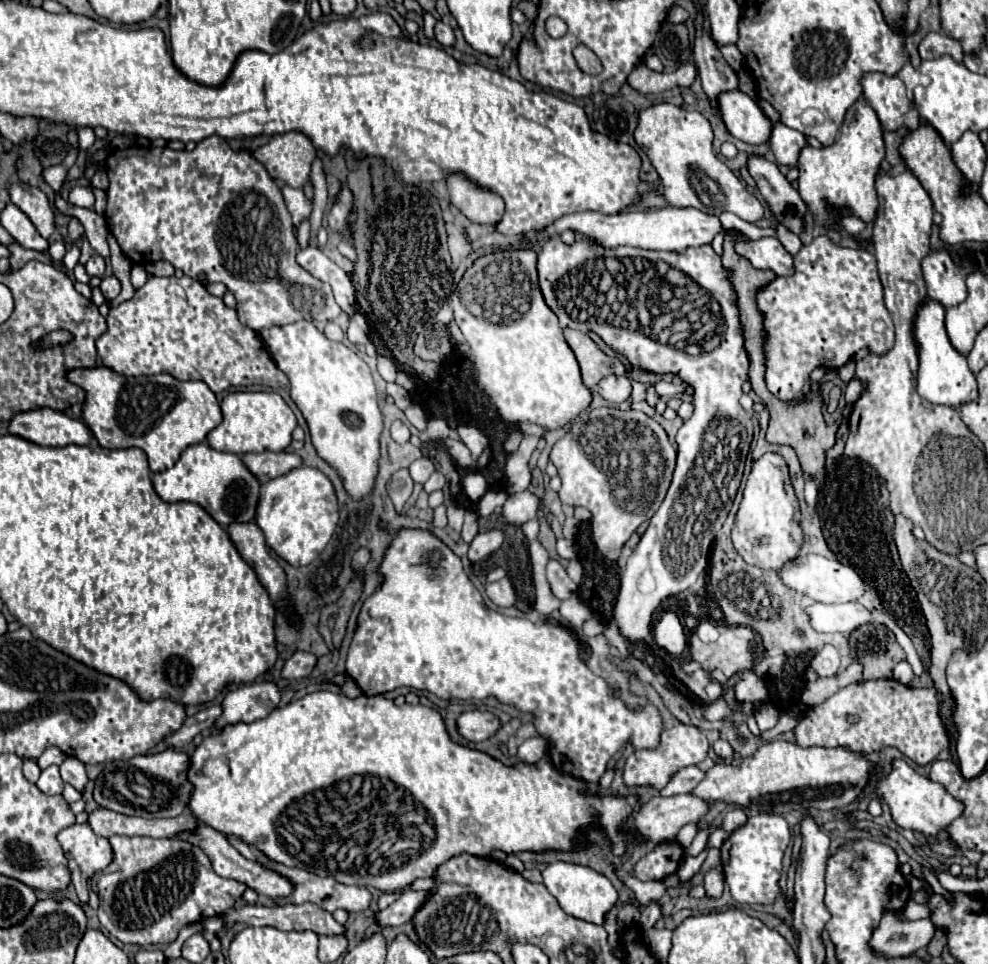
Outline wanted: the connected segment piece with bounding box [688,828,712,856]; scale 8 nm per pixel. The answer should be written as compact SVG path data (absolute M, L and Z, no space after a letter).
M706 828L706 830L702 830L702 832L696 834L694 842L688 846L688 856L698 856L704 850L706 847L706 838L708 838L710 832L712 832L712 828Z

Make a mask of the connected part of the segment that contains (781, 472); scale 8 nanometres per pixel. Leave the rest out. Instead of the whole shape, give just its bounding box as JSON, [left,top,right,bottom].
[732,452,804,570]

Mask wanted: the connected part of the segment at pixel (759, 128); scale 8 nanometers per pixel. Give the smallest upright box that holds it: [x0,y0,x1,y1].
[720,90,774,146]

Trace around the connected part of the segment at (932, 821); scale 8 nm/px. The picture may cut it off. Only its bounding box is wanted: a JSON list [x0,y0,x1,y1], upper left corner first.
[874,760,962,836]

